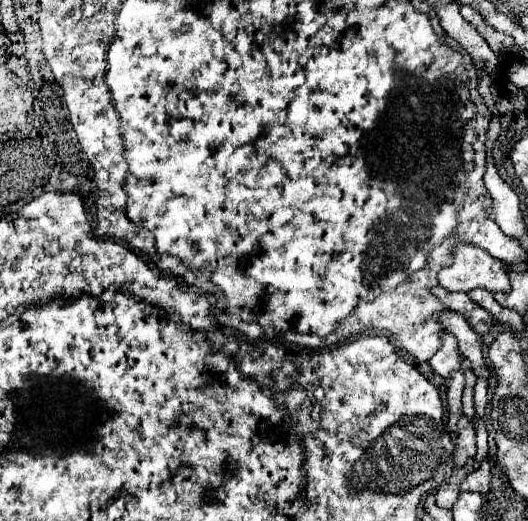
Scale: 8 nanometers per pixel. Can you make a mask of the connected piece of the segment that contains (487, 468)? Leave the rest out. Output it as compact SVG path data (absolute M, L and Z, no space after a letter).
M485 459L475 471L471 471L465 481L461 483L461 491L477 491L485 495L489 491L489 481L491 481L491 465Z

